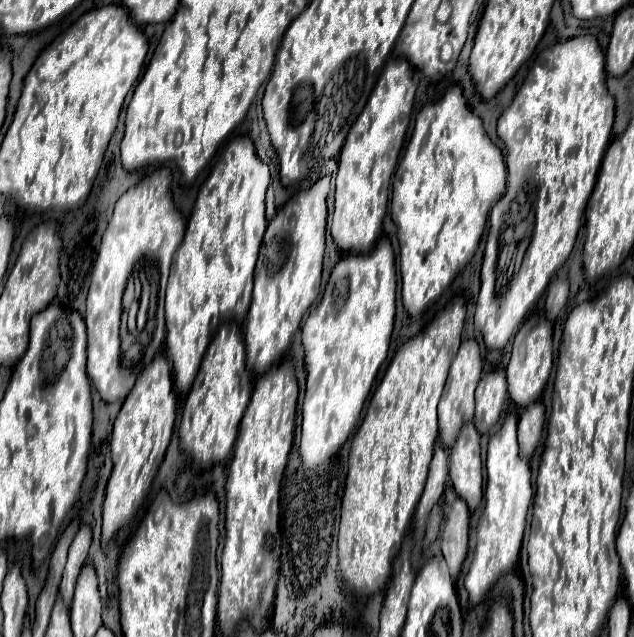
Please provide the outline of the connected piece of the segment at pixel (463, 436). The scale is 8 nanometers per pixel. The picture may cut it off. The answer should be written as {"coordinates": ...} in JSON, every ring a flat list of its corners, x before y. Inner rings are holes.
{"coordinates":[[473,421,465,423,457,443,451,449,449,477,459,497,463,497,471,511,475,511,483,499,483,469,479,433]]}

